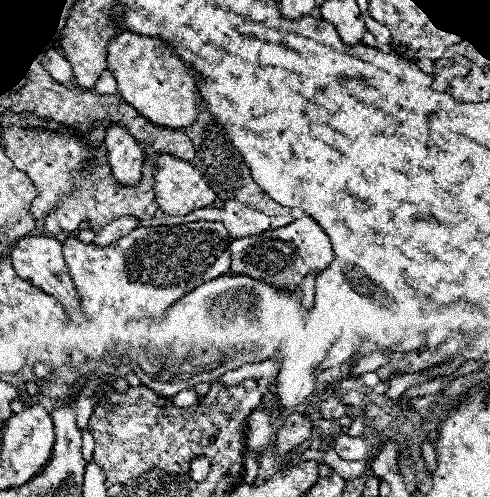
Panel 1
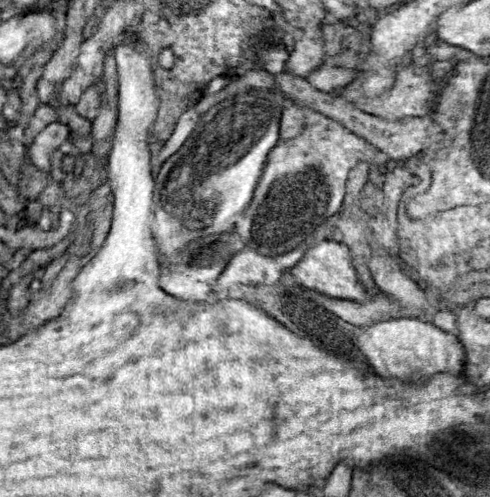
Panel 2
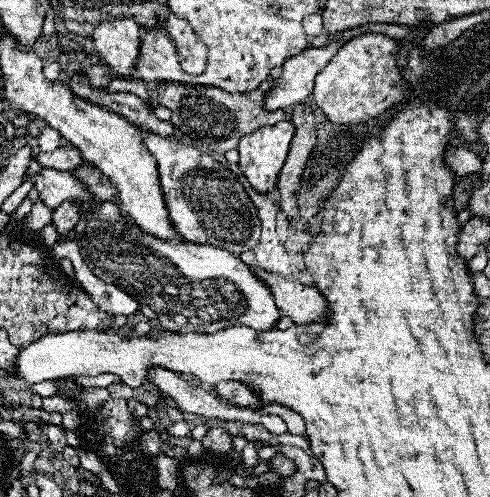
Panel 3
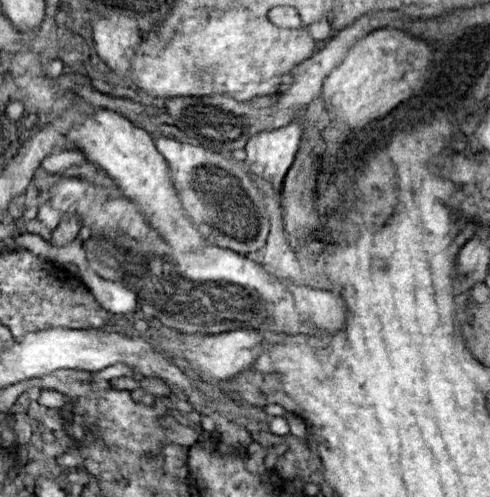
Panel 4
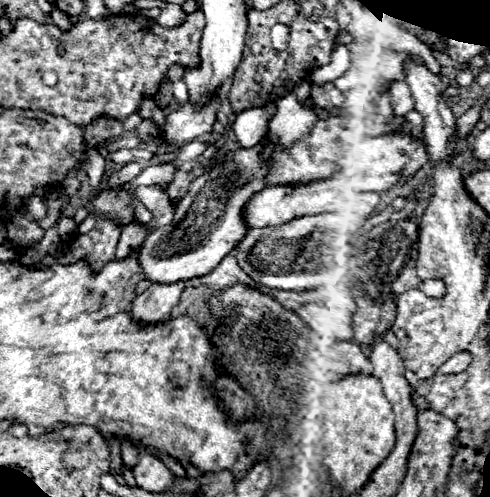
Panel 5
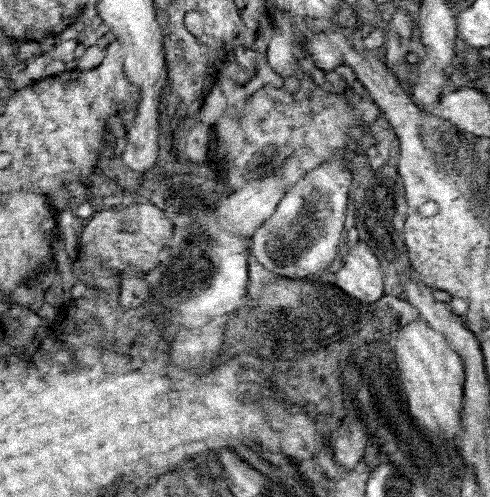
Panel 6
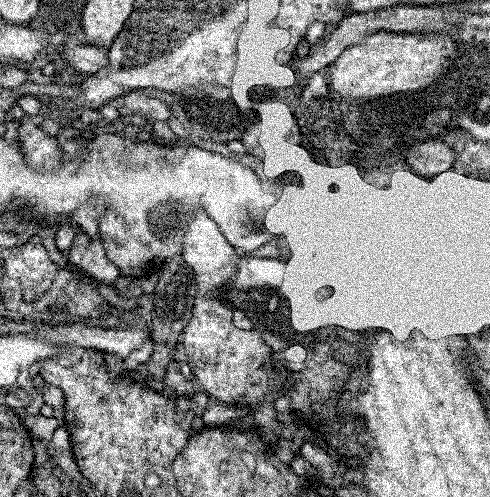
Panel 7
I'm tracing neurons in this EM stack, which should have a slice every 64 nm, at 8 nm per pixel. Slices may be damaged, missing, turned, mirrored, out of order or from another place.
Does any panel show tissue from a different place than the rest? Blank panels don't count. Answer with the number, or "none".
none

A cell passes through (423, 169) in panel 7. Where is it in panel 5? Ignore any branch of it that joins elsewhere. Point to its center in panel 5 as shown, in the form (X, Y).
(253, 487)

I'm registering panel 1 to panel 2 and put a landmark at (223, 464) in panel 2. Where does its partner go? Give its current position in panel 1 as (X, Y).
(366, 95)

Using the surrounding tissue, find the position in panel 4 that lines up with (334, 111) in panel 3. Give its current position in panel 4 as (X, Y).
(339, 116)

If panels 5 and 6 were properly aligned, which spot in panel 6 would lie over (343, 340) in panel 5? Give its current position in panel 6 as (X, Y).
(381, 295)

